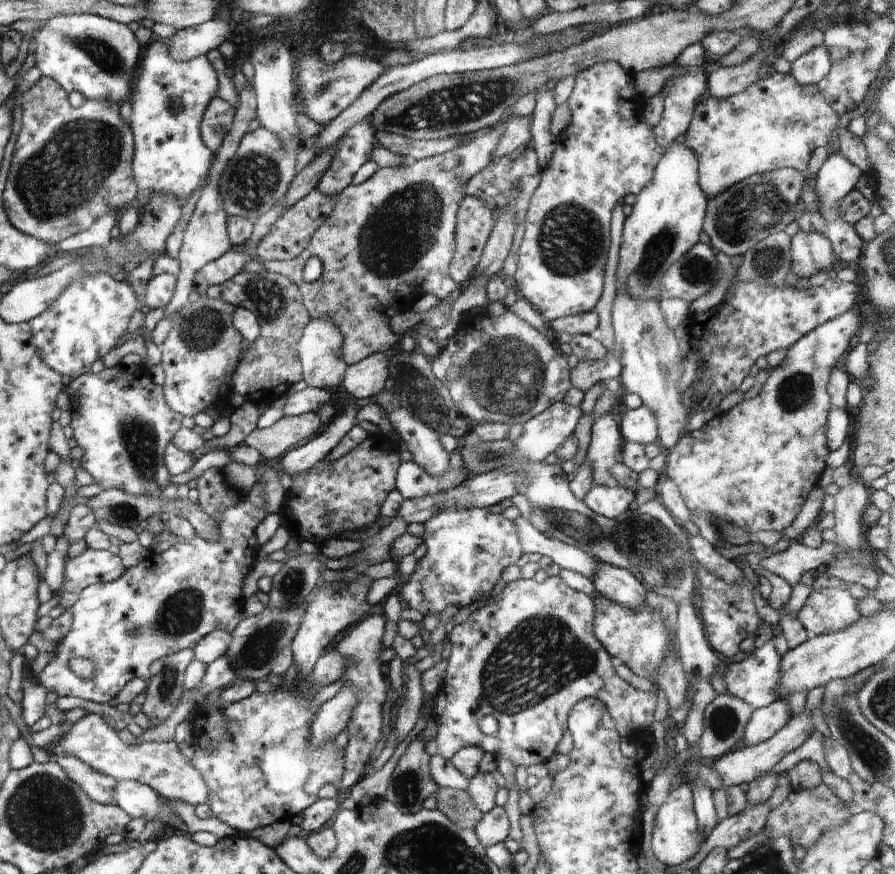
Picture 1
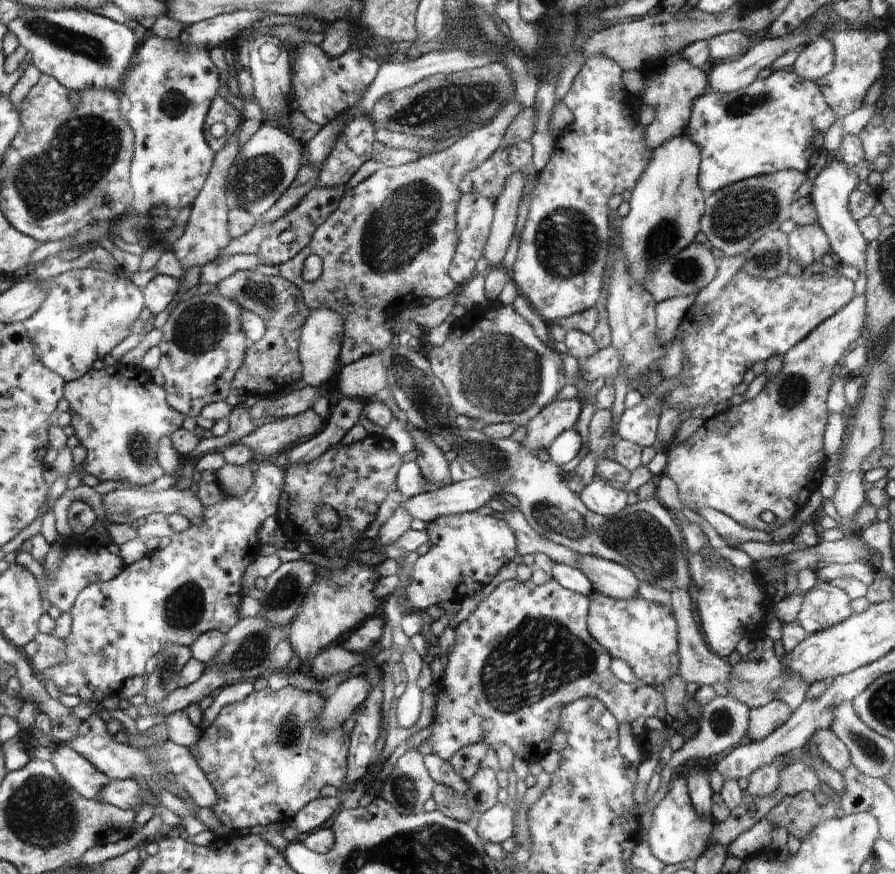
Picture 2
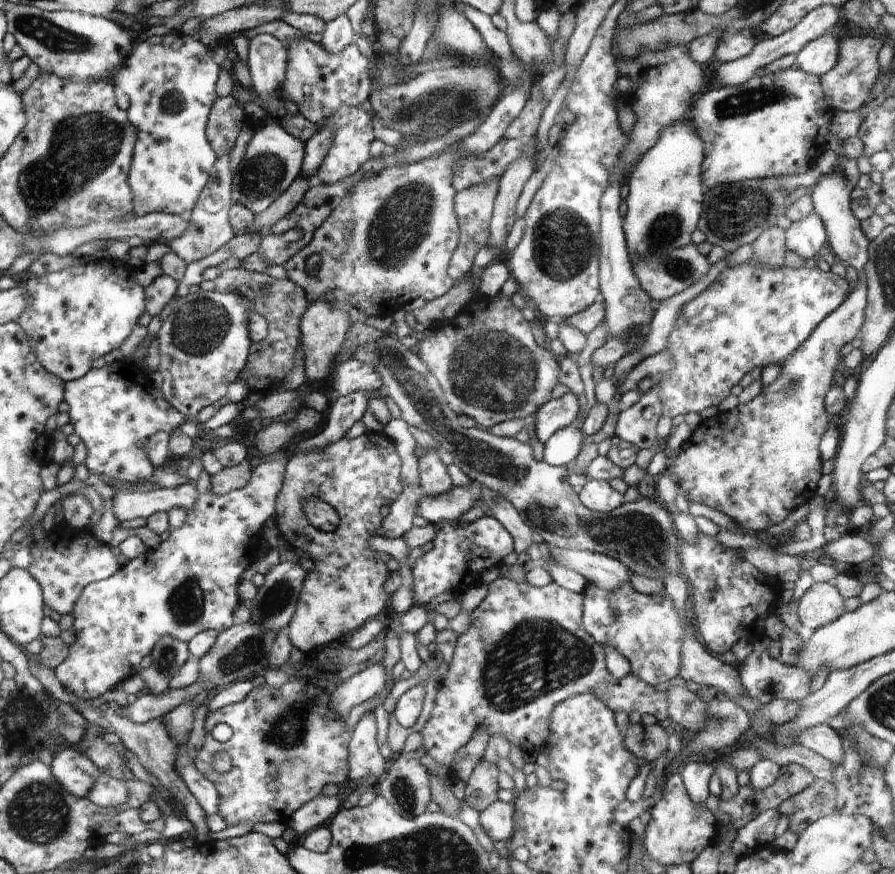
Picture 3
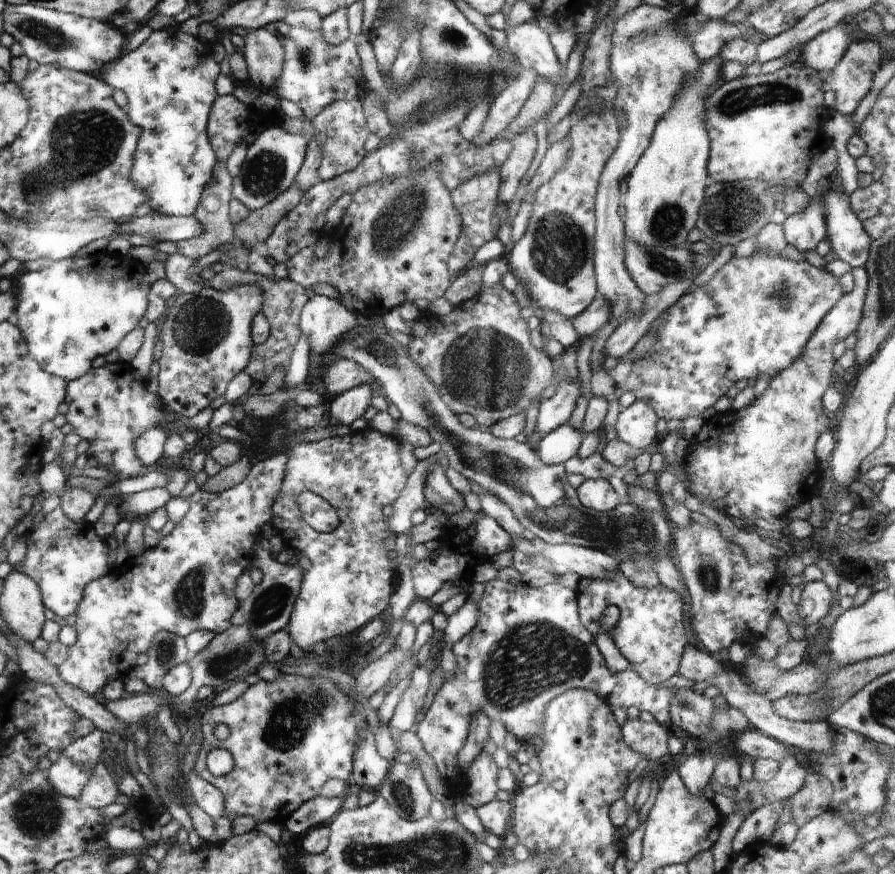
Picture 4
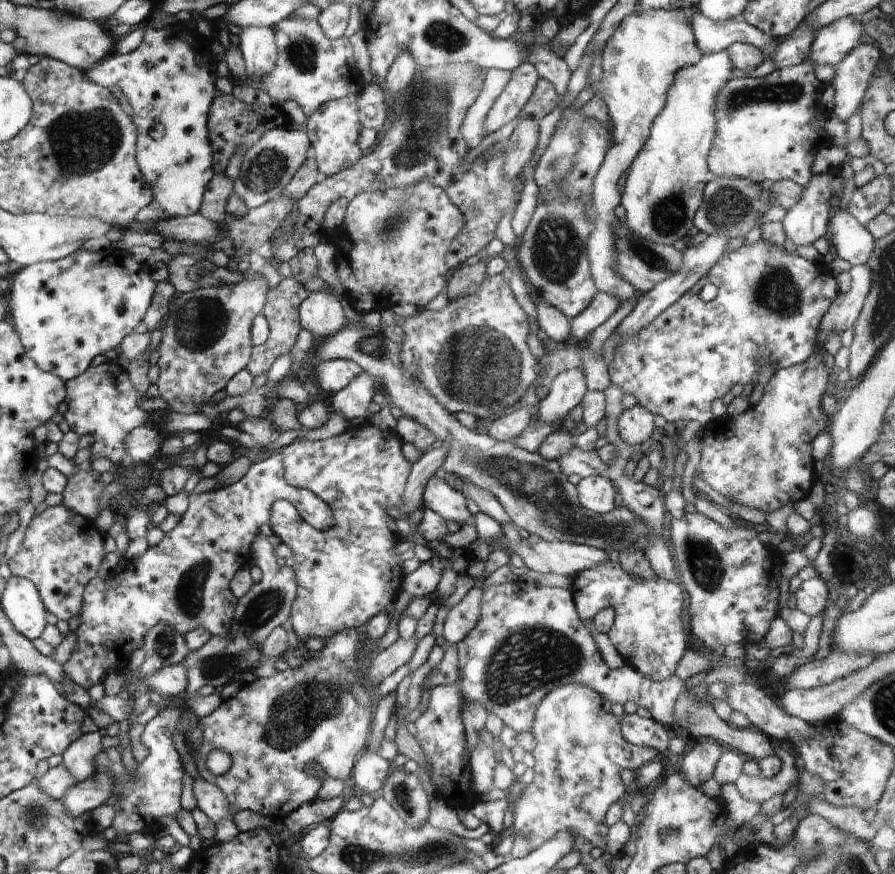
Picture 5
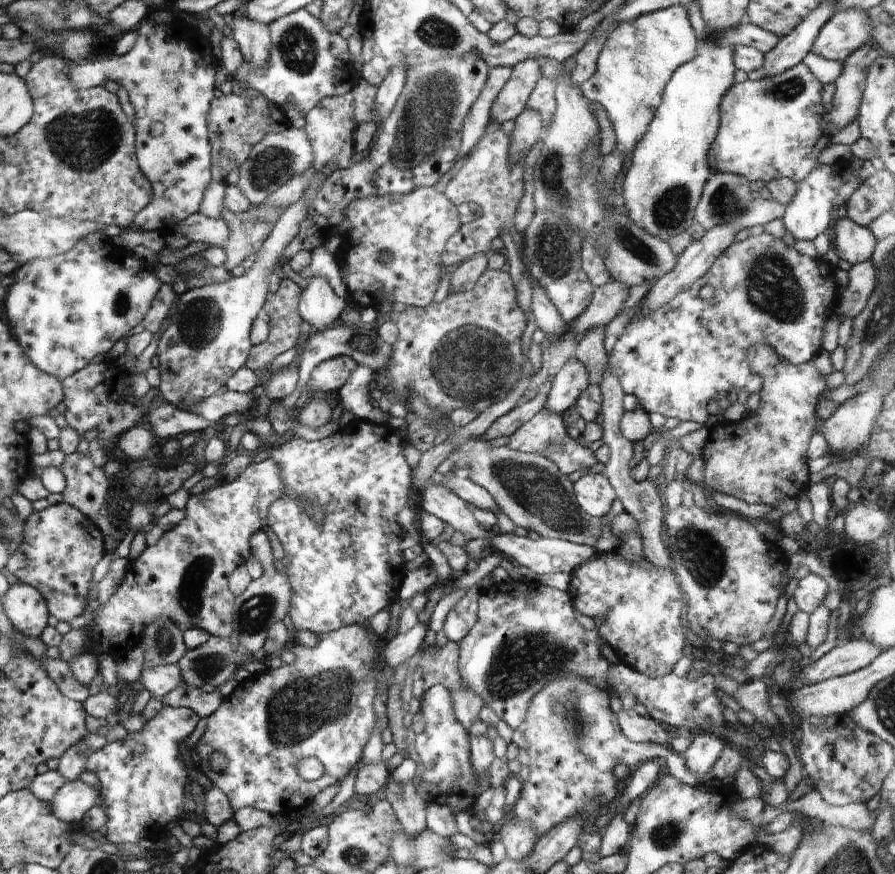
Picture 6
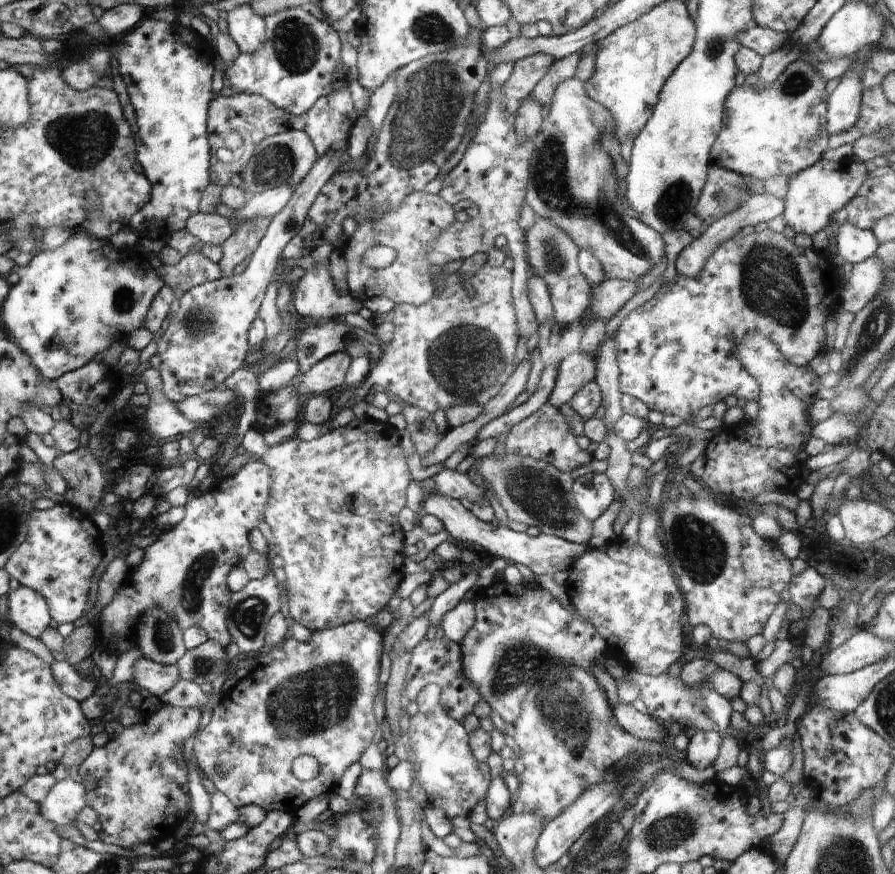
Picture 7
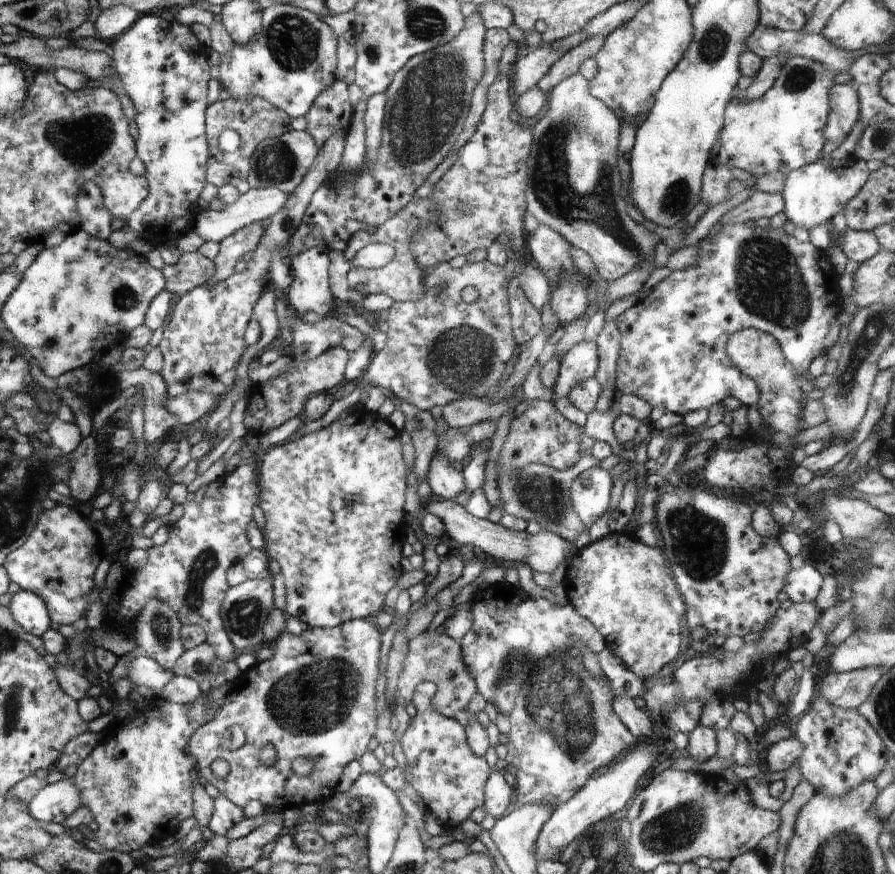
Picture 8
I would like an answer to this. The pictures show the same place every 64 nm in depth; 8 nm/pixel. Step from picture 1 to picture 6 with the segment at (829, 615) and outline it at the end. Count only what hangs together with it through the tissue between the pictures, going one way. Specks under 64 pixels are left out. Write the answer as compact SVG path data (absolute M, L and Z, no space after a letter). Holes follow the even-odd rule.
M810 572L804 578L798 579L798 586L794 590L793 599L800 611L810 615L818 606L823 604L828 592L828 584L826 584L824 578Z

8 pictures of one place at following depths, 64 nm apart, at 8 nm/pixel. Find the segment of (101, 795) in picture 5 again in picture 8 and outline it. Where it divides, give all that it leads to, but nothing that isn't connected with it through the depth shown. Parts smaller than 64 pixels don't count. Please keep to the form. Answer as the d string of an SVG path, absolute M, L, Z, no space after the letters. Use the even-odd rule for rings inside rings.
M66 775L59 782L46 784L26 806L36 819L62 825L80 807L80 792Z

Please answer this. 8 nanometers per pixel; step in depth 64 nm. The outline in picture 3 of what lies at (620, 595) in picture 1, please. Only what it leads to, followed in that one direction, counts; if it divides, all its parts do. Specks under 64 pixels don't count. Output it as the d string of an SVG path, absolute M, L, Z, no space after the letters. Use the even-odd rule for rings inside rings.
M550 547L549 555L560 566L582 574L589 583L604 590L618 590L630 583L626 566L610 556L588 550L559 547Z

